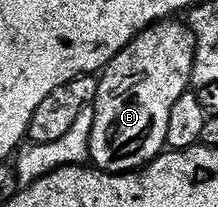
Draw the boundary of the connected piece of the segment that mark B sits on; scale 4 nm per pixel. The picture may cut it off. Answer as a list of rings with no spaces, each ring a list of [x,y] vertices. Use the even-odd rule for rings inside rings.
[[[171,18],[144,30],[101,73],[93,102],[94,125],[90,131],[90,160],[99,172],[136,172],[162,155],[168,138],[172,106],[191,87],[194,69],[194,38],[181,19]]]

